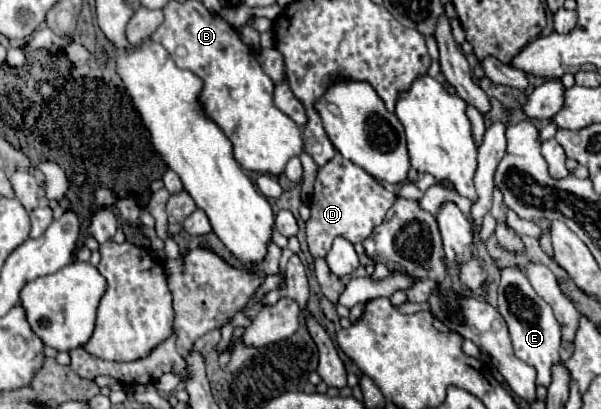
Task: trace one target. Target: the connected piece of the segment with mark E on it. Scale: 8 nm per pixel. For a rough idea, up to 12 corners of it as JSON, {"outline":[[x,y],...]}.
{"outline":[[518,268],[500,270],[498,310],[516,358],[548,388],[560,324]]}

